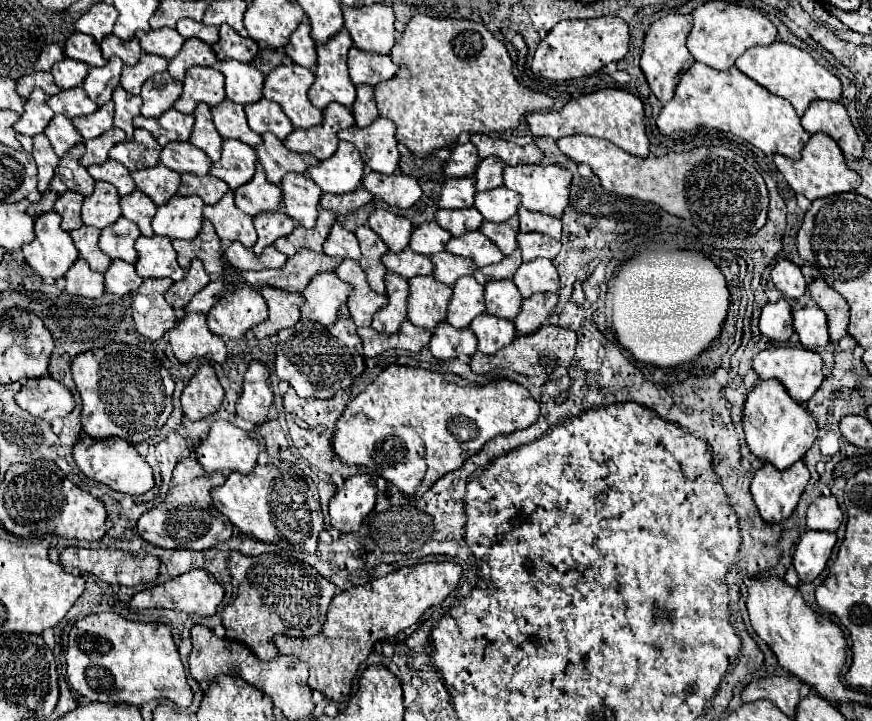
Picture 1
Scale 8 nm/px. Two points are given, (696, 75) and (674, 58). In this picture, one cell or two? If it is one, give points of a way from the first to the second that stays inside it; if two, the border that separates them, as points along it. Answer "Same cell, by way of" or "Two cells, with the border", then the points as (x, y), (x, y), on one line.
Two cells, with the border (663, 104), (672, 100), (681, 74), (687, 71), (695, 61)

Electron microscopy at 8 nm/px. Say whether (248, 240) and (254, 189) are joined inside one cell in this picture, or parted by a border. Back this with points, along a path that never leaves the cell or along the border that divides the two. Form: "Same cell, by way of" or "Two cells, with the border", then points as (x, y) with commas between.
Two cells, with the border (233, 190), (236, 207), (238, 207), (238, 209), (241, 209), (244, 213), (246, 213), (246, 215), (250, 215), (250, 217), (253, 218)

